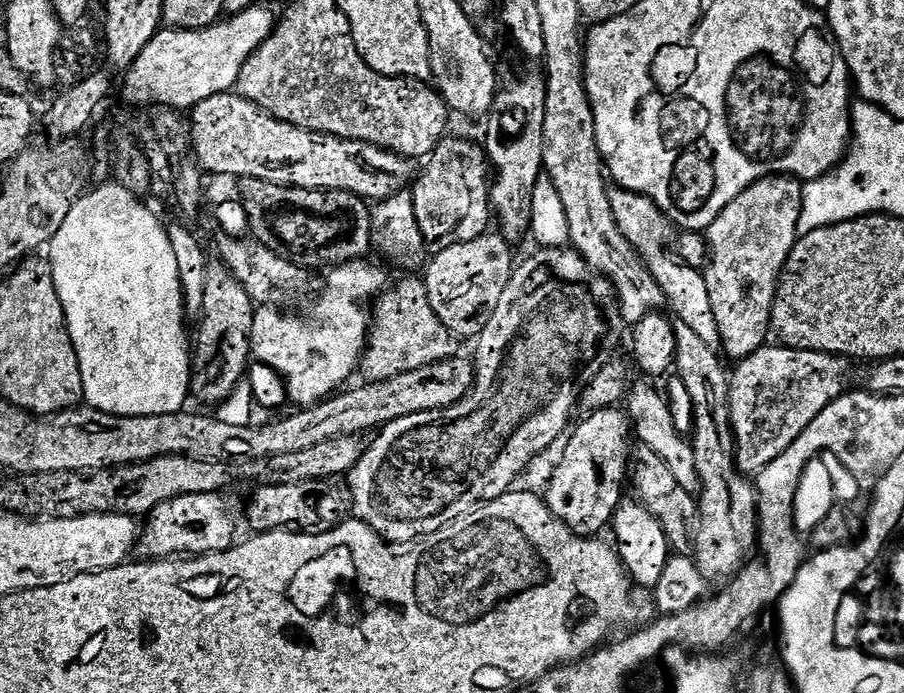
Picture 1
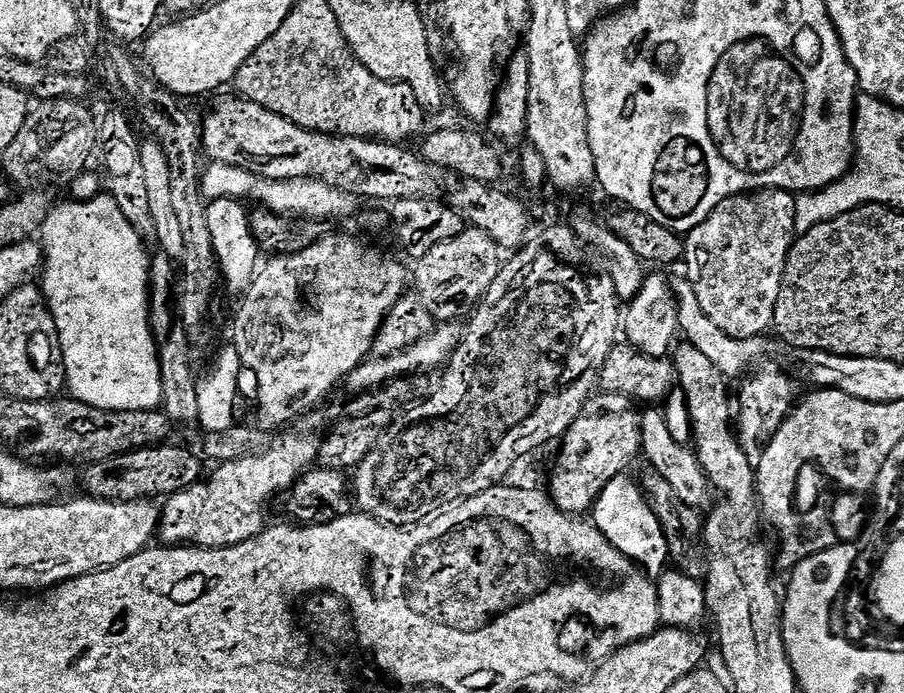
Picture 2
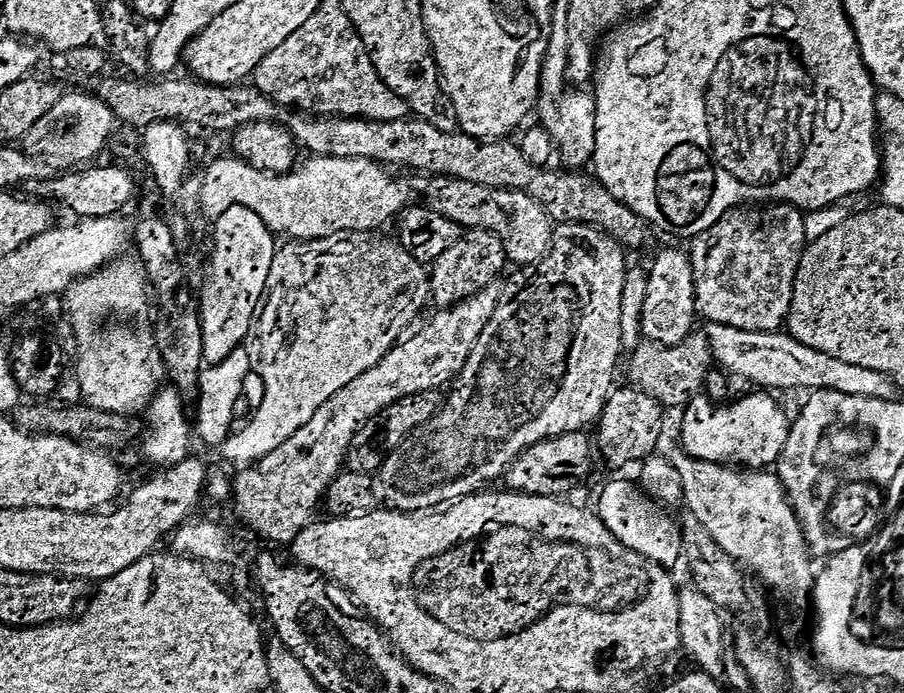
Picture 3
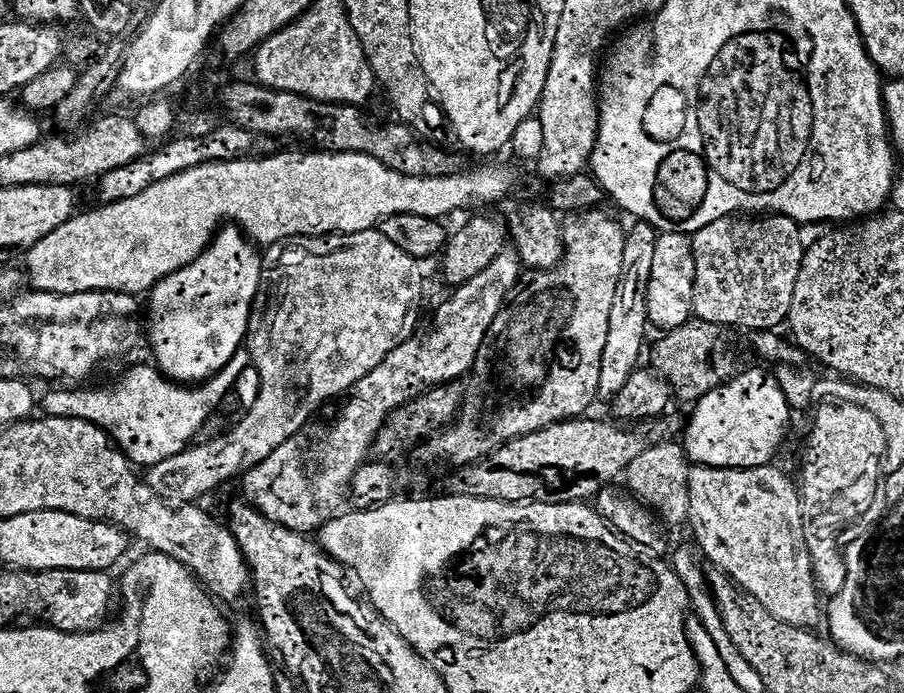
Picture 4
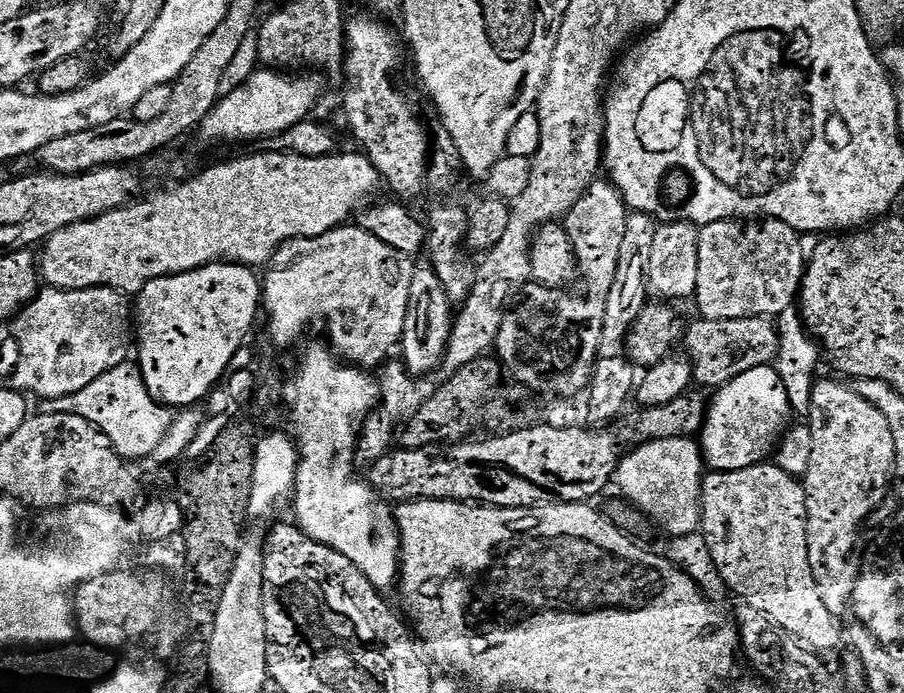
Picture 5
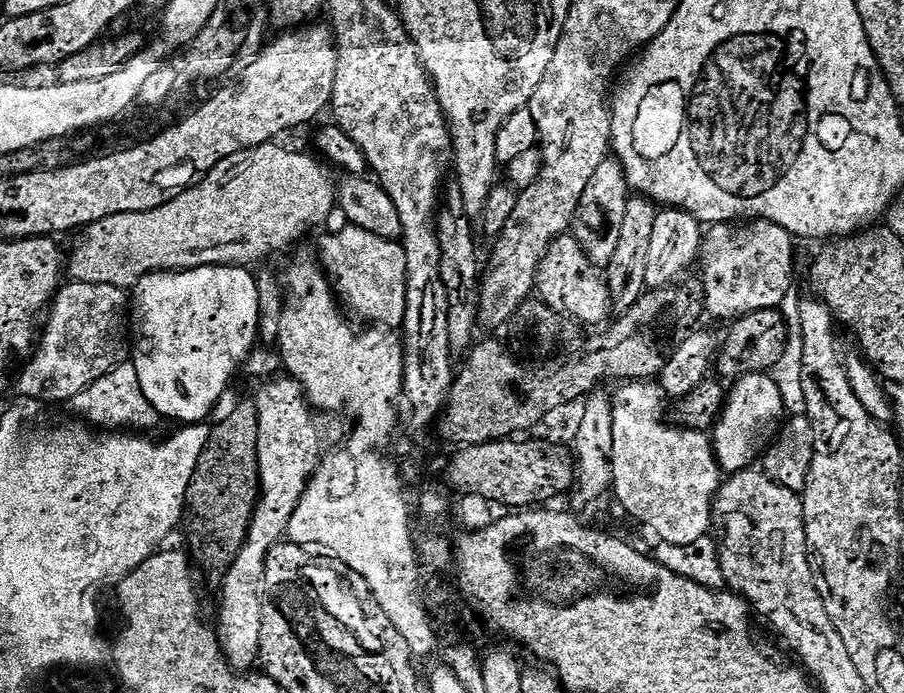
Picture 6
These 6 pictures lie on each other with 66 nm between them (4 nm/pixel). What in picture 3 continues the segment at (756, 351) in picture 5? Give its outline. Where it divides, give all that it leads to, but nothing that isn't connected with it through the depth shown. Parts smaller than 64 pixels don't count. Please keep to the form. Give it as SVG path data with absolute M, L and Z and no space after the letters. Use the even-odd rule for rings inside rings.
M698 332L692 333L682 344L674 346L661 345L647 340L641 341L641 344L634 348L629 356L629 383L653 396L668 410L670 408L683 409L695 397L701 395L714 366L710 342L705 335Z

